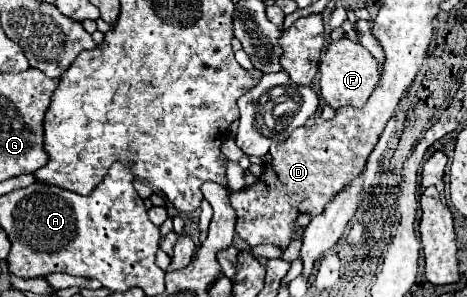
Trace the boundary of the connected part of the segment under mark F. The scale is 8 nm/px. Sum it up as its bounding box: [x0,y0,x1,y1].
[319,35,379,109]

